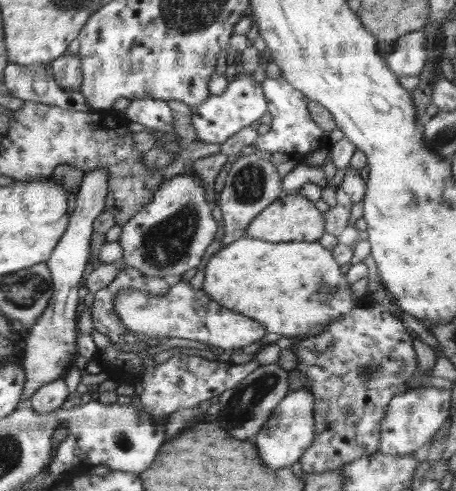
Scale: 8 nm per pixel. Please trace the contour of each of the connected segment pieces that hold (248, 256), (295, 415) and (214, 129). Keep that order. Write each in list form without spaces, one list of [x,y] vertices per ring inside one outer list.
[[[244,236],[220,248],[204,269],[204,293],[229,310],[258,318],[257,322],[266,331],[285,338],[306,339],[320,335],[325,326],[353,312],[360,301],[352,297],[351,285],[338,268],[332,252],[322,250],[319,242],[273,243]]]
[[[301,387],[288,393],[276,408],[272,409],[270,418],[262,424],[260,432],[256,434],[258,454],[262,454],[262,462],[266,462],[268,470],[280,470],[299,462],[302,453],[313,442],[314,437],[314,398],[310,390]]]
[[[238,74],[220,96],[210,95],[201,106],[192,109],[191,120],[196,130],[197,140],[206,144],[222,144],[230,136],[234,136],[242,128],[250,127],[252,122],[262,118],[266,114],[266,102],[258,81],[252,78],[252,74]]]

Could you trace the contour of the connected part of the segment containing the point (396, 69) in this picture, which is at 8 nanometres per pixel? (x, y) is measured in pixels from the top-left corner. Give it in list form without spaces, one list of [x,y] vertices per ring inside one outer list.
[[[416,30],[398,38],[398,46],[385,55],[390,70],[398,76],[417,76],[424,69],[427,60],[425,31]]]

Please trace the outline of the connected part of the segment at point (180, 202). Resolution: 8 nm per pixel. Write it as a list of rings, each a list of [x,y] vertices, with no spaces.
[[[194,172],[181,173],[162,182],[149,204],[121,226],[118,243],[122,245],[126,265],[152,277],[175,279],[200,264],[206,248],[214,240],[216,220],[198,177]]]

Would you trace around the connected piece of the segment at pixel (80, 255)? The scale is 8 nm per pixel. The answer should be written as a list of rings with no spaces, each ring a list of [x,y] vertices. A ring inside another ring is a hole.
[[[101,168],[90,170],[84,174],[76,196],[76,208],[70,217],[69,230],[61,238],[60,243],[53,250],[52,256],[45,263],[50,269],[52,277],[52,296],[49,304],[36,323],[28,330],[26,348],[24,348],[24,367],[28,382],[26,393],[22,393],[23,400],[28,403],[29,398],[47,383],[62,379],[73,368],[79,356],[77,338],[80,335],[76,320],[76,311],[82,301],[82,285],[84,270],[91,252],[94,232],[94,220],[105,210],[109,194],[109,171]]]

